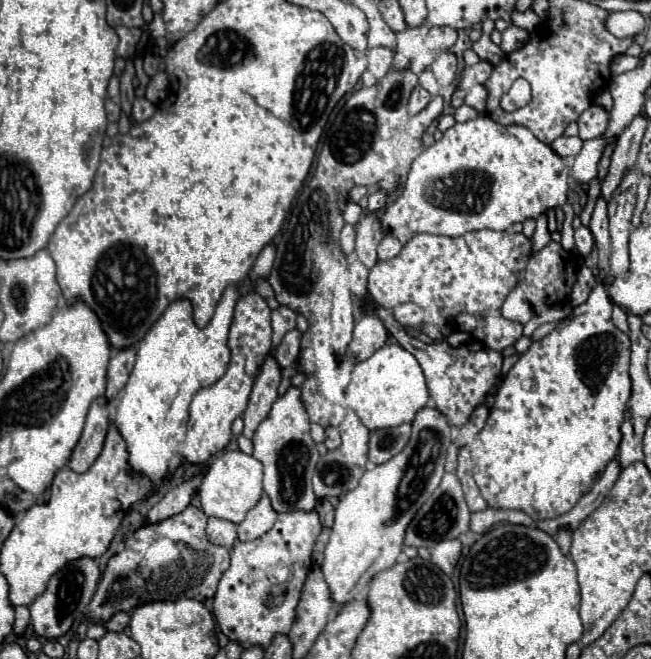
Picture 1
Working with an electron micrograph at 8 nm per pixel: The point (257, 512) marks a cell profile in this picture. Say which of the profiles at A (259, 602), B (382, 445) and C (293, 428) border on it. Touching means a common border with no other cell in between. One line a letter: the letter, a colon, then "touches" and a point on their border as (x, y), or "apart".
A: touches (263, 534)
B: apart
C: touches (270, 502)

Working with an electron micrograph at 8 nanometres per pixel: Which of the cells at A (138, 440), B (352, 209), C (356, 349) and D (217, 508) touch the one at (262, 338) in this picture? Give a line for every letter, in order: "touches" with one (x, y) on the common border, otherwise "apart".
A: touches (220, 377)
B: apart
C: apart
D: touches (213, 456)

